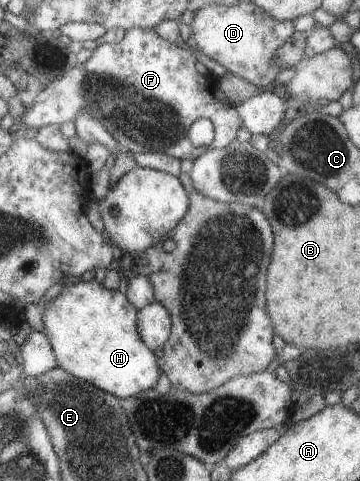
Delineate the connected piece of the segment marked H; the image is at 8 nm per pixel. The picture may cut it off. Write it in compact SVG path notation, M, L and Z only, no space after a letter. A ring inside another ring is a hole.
M94 279L86 283L75 280L65 284L63 291L49 302L43 316L43 332L51 341L58 367L121 399L136 397L155 388L159 377L163 375L160 359L155 357L153 349L141 338L138 323L140 310L127 297L126 293L109 290Z

